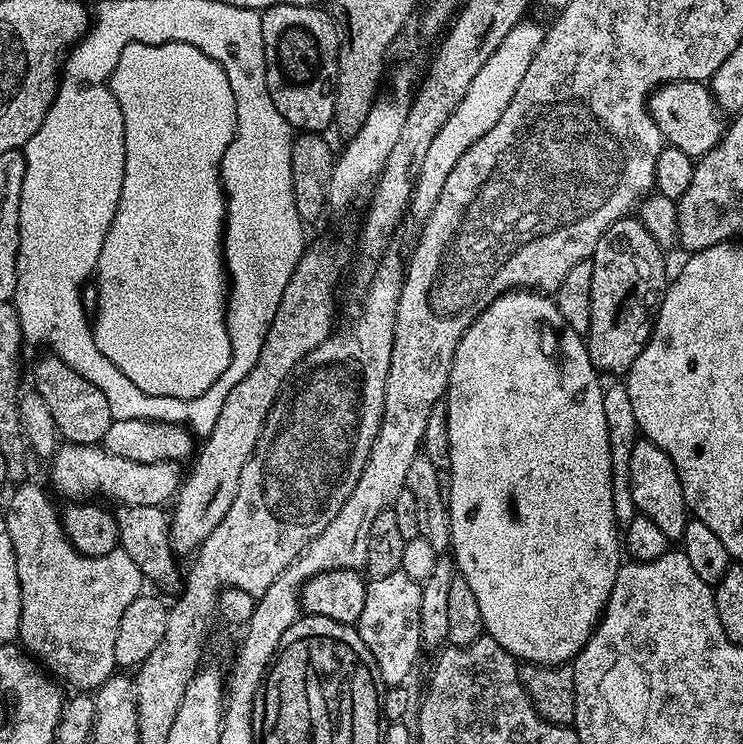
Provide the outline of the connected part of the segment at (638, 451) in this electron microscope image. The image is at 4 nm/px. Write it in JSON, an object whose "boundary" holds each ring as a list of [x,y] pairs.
{"boundary":[[[637,439],[634,450],[630,450],[630,490],[634,494],[634,506],[639,515],[654,521],[670,542],[683,541],[690,513],[682,494],[678,470],[674,470],[674,462],[670,462],[666,450],[654,446],[654,442],[649,440]]]}

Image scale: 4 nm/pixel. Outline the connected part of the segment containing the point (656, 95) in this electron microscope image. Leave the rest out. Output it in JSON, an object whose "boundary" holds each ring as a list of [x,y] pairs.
{"boundary":[[[670,80],[661,84],[648,97],[648,113],[654,118],[665,141],[691,158],[705,156],[726,131],[725,121],[720,121],[722,113],[716,106],[711,87],[699,80]]]}

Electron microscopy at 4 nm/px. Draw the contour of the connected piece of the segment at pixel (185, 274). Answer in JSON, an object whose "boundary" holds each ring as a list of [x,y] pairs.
{"boundary":[[[173,40],[168,44],[127,44],[120,51],[108,87],[124,119],[126,170],[118,210],[96,263],[92,337],[98,350],[138,390],[166,398],[198,398],[222,378],[222,370],[230,366],[232,357],[224,321],[226,269],[222,241],[226,201],[220,187],[220,163],[236,133],[234,90],[230,90],[226,70],[214,58]]]}

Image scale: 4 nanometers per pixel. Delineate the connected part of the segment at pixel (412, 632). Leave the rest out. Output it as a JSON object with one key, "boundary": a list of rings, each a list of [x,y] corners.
{"boundary":[[[401,570],[394,574],[375,577],[366,590],[366,606],[362,606],[362,618],[358,631],[362,642],[374,654],[379,679],[388,686],[400,686],[412,672],[416,659],[422,653],[420,643],[420,611],[422,610],[422,584],[419,579],[407,576]]]}

